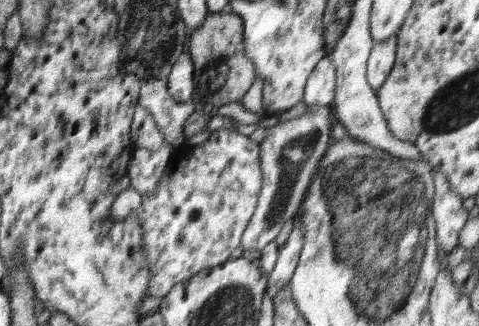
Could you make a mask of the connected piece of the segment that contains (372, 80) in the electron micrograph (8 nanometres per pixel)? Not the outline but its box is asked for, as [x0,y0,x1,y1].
[367,35,397,92]

